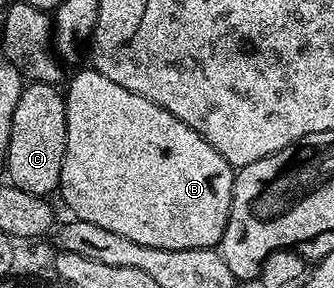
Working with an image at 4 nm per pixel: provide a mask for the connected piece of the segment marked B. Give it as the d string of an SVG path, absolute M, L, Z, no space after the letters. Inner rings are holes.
M93 70L78 72L65 85L66 102L66 149L64 162L60 170L58 192L62 200L71 208L73 215L84 222L93 222L104 230L113 230L131 242L140 242L140 246L156 246L160 250L192 250L193 248L217 249L222 243L222 235L228 222L228 214L232 206L232 190L234 189L235 169L209 144L192 126L184 126L176 114L168 114L164 106L156 106L156 102L148 102L148 98L140 98L140 94L132 94L132 90L124 90L124 86L116 86L112 78L104 78L104 74Z

